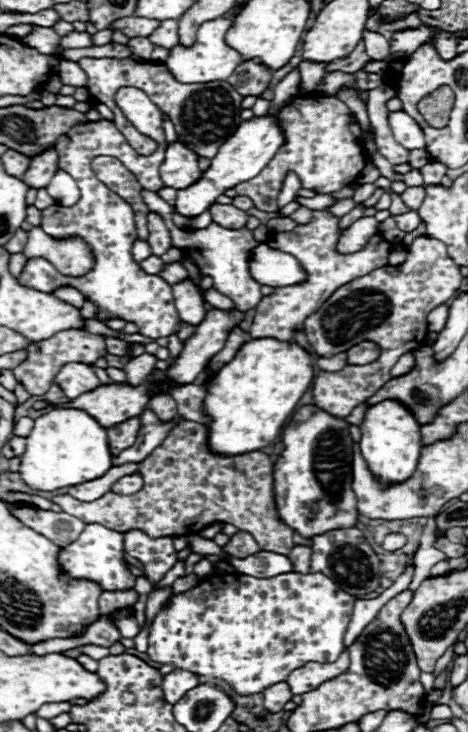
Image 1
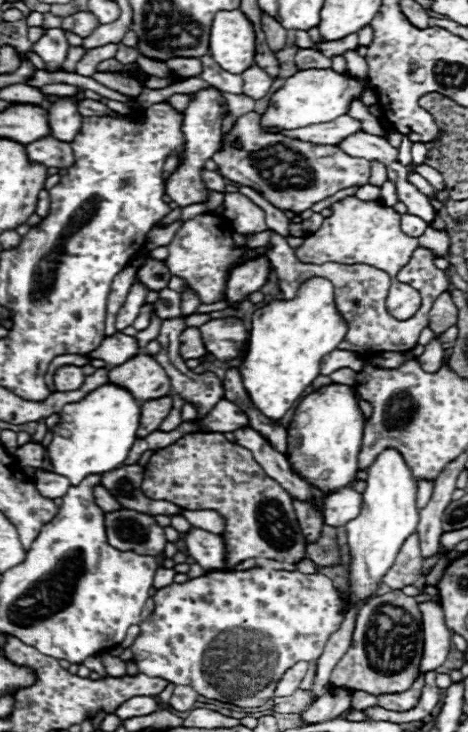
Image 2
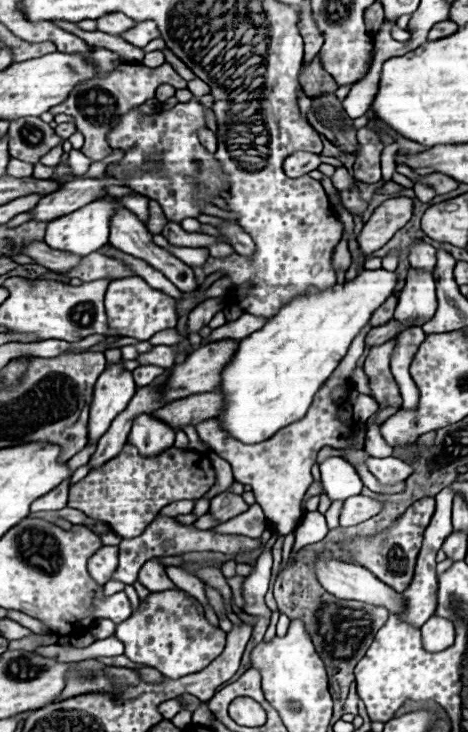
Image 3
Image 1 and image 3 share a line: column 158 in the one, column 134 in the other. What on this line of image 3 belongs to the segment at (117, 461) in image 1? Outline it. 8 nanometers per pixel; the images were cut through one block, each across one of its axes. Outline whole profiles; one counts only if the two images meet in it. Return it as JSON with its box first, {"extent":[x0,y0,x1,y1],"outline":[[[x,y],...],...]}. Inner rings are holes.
{"extent":[128,414,176,456],"outline":[[[140,414],[134,418],[128,442],[136,446],[142,456],[156,456],[174,446],[174,434],[176,430],[168,428],[168,424],[152,420],[152,414]]]}

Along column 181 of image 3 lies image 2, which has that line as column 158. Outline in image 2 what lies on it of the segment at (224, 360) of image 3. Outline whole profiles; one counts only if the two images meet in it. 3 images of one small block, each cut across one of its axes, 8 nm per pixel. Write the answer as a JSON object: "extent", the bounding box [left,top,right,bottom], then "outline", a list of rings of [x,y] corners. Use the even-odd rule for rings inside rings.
{"extent":[108,354,170,400],"outline":[[[138,354],[108,372],[108,382],[128,390],[136,400],[156,400],[170,394],[170,378],[154,356]]]}

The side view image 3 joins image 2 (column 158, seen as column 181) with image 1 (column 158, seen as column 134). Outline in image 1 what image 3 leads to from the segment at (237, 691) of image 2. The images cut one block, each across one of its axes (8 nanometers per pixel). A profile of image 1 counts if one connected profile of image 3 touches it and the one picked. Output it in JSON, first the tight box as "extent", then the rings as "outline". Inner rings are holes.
{"extent":[148,572,354,696],"outline":[[[290,572],[290,574],[280,574],[274,578],[254,578],[254,576],[246,576],[246,574],[210,574],[206,578],[200,580],[200,584],[192,590],[186,590],[182,594],[172,594],[168,598],[168,604],[164,604],[160,608],[160,612],[156,614],[156,618],[150,624],[150,634],[148,634],[148,656],[154,662],[160,664],[172,664],[176,670],[188,670],[194,672],[196,676],[206,676],[206,678],[218,678],[222,682],[226,682],[238,696],[250,696],[250,694],[258,694],[264,692],[266,688],[270,688],[272,684],[284,682],[286,676],[304,666],[306,662],[336,662],[338,656],[344,652],[344,632],[348,628],[348,622],[352,618],[352,606],[354,606],[354,596],[348,596],[348,592],[340,590],[340,586],[324,576],[322,572],[316,574],[298,574],[298,572]]]}

